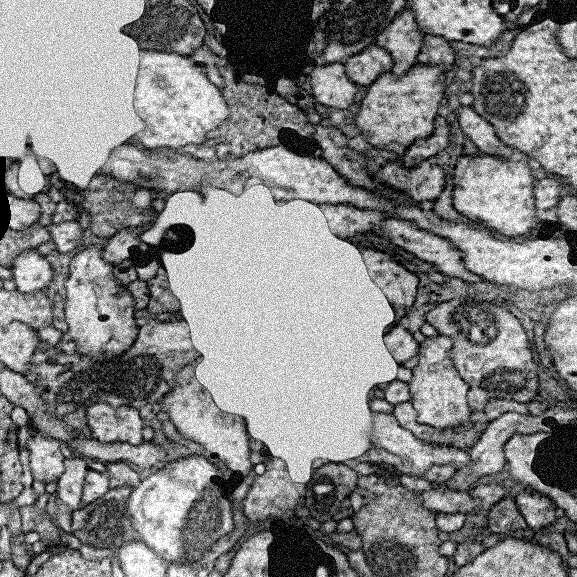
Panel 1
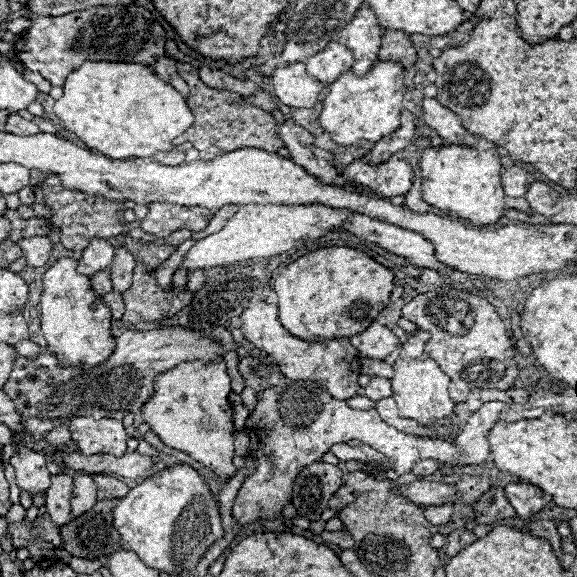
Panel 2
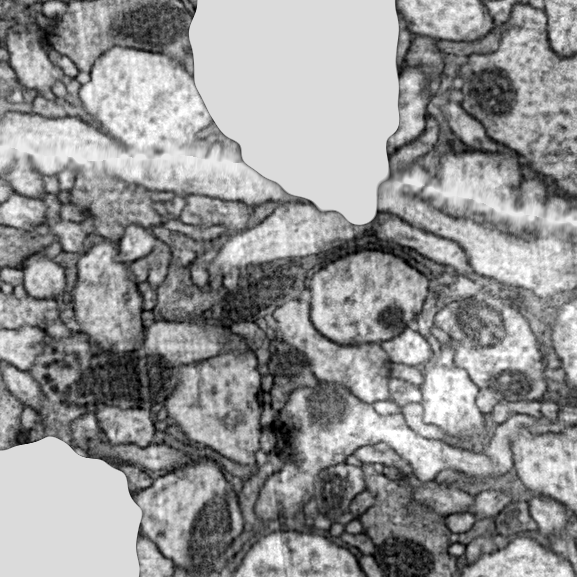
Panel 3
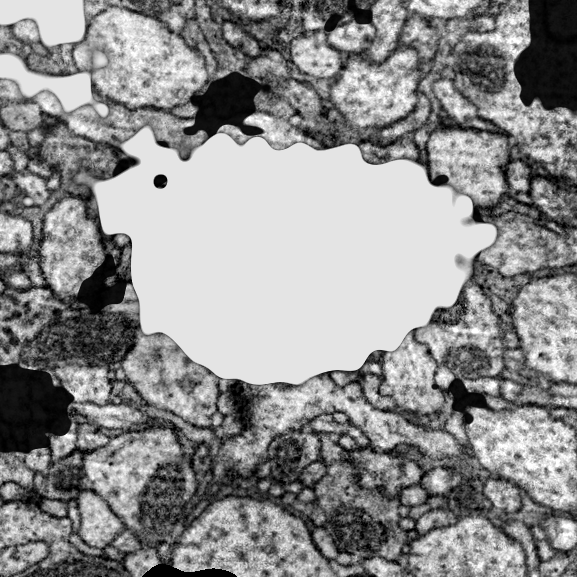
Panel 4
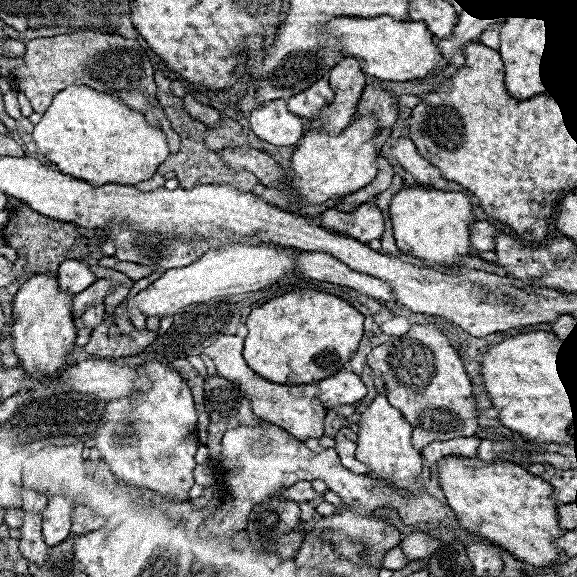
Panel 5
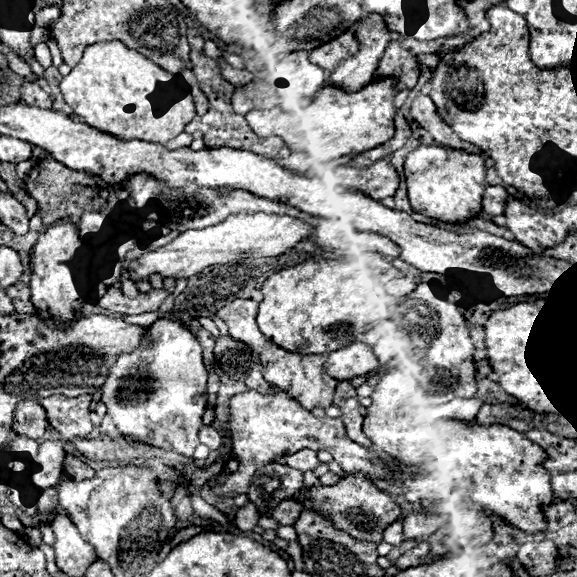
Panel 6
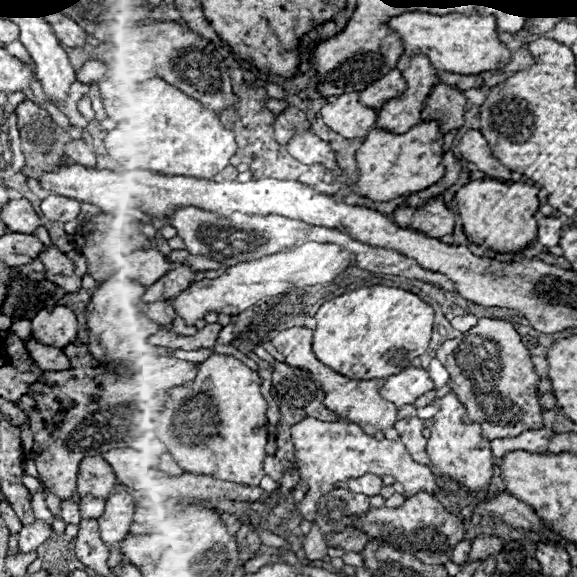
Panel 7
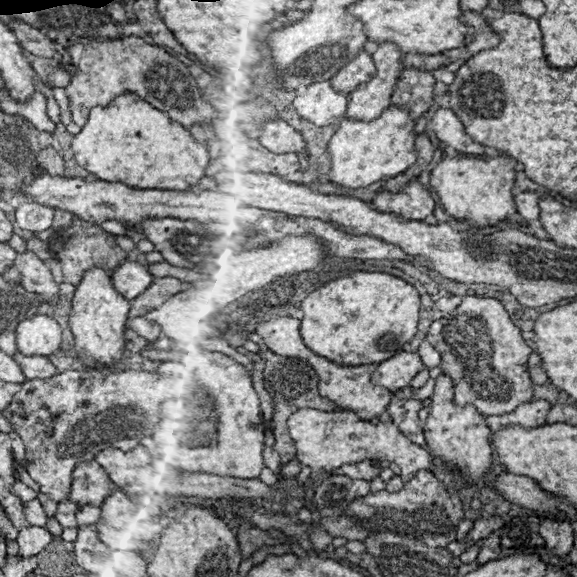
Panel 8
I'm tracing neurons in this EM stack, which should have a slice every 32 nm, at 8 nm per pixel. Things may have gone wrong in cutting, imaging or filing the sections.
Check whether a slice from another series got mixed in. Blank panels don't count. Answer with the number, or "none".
none

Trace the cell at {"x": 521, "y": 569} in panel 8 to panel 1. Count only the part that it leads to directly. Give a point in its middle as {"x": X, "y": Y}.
{"x": 517, "y": 571}

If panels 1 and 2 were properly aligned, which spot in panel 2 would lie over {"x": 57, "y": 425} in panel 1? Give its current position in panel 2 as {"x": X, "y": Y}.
{"x": 41, "y": 440}

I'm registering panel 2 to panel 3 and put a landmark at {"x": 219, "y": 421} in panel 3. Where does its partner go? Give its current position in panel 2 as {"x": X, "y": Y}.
{"x": 192, "y": 427}

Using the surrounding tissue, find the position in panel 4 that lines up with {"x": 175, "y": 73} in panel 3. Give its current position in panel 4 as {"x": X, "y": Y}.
{"x": 170, "y": 37}

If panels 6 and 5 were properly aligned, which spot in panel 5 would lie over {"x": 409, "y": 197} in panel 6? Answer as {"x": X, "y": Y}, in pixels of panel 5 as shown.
{"x": 395, "y": 239}

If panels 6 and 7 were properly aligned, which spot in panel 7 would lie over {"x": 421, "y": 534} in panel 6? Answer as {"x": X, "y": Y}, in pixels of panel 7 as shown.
{"x": 488, "y": 553}

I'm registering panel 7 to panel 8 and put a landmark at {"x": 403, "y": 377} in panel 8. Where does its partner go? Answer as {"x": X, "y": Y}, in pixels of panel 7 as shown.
{"x": 411, "y": 394}

